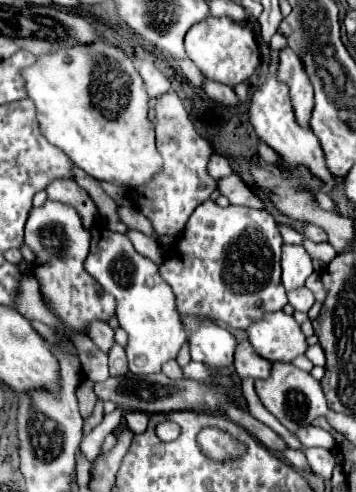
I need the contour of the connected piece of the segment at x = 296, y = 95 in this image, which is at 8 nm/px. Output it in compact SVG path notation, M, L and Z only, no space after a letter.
M286 47L278 55L278 79L282 83L288 83L290 87L290 99L294 107L296 121L302 127L310 127L310 117L314 109L314 93L312 83L304 71L304 65L300 63L298 55Z

